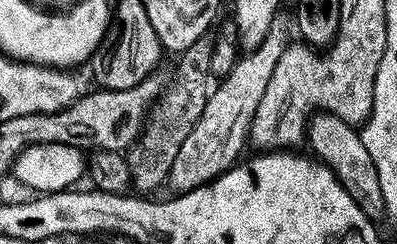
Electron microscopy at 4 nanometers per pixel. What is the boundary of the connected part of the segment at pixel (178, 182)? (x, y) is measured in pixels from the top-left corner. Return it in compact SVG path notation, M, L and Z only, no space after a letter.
M272 27L263 42L244 52L227 76L218 82L219 86L210 90L201 117L182 143L166 179L166 184L172 185L176 194L206 185L236 162L238 157L235 156L242 151L243 144L248 144L257 103L261 103L261 95L265 95L265 87L269 87L269 79L273 79L273 67L277 67L277 59L281 59L284 44L282 31Z

